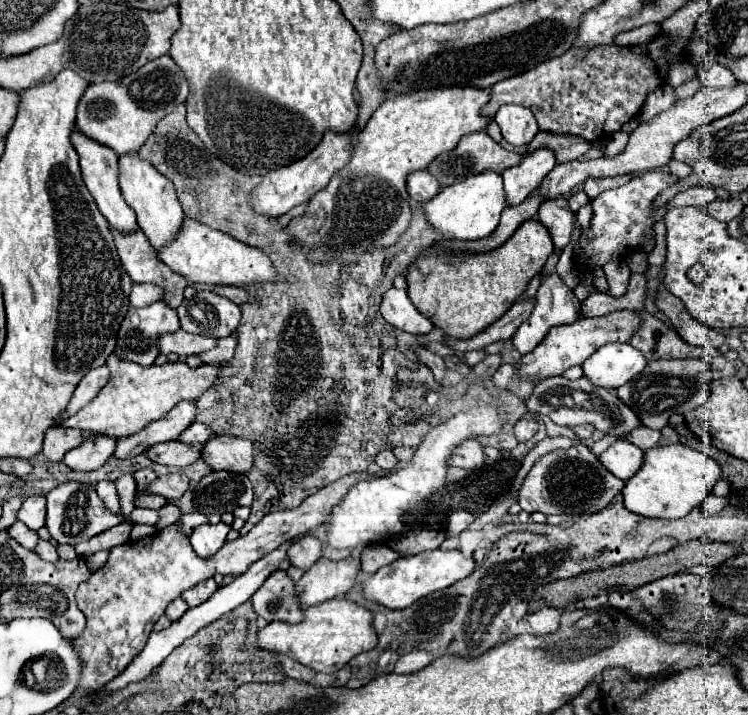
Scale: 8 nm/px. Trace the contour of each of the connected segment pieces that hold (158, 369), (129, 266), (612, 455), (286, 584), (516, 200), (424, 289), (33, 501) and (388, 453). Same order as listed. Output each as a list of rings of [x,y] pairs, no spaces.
[[[114,354],[108,358],[110,364],[110,380],[108,384],[98,392],[98,396],[86,404],[82,410],[78,410],[78,414],[66,418],[62,424],[62,428],[78,428],[82,432],[88,432],[88,434],[102,434],[102,436],[110,436],[110,438],[124,438],[124,436],[130,436],[134,432],[140,432],[142,426],[166,416],[178,402],[182,400],[196,400],[204,390],[208,390],[214,380],[218,378],[218,372],[220,372],[220,366],[198,366],[194,370],[190,370],[184,362],[166,362],[162,366],[150,366],[150,368],[142,368],[142,366],[136,366],[134,362],[124,362],[120,358],[116,358]]]
[[[138,228],[134,234],[118,234],[116,230],[112,230],[114,240],[116,240],[116,248],[122,260],[122,266],[126,268],[126,272],[130,274],[132,282],[136,284],[156,284],[162,286],[164,296],[162,302],[166,302],[166,306],[170,308],[178,308],[182,302],[182,290],[186,288],[188,280],[176,272],[172,272],[162,260],[158,260],[156,252],[152,250],[150,242],[146,242],[146,236],[142,234],[142,230]]]
[[[616,440],[606,452],[602,452],[598,456],[598,460],[616,478],[626,482],[630,476],[634,476],[634,472],[640,470],[642,460],[644,460],[644,452],[638,446],[634,446],[632,442]]]
[[[284,570],[270,574],[264,584],[254,592],[252,606],[258,616],[266,622],[288,622],[298,624],[302,620],[302,608],[294,594],[294,582]]]
[[[540,148],[526,156],[522,164],[508,168],[502,172],[504,178],[504,190],[506,190],[506,204],[518,206],[524,198],[530,196],[532,190],[540,186],[544,176],[556,166],[556,158],[552,150]]]
[[[528,220],[498,250],[488,254],[434,254],[422,252],[408,268],[408,296],[412,304],[446,336],[472,338],[494,324],[526,292],[528,282],[538,276],[552,256],[554,244],[540,220]]]
[[[30,496],[22,502],[22,508],[18,510],[18,520],[24,522],[28,528],[38,530],[44,526],[46,516],[46,498],[44,496]]]
[[[382,450],[382,452],[378,452],[378,456],[376,456],[376,464],[378,464],[382,470],[394,470],[394,468],[398,466],[398,460],[394,458],[392,450]]]

